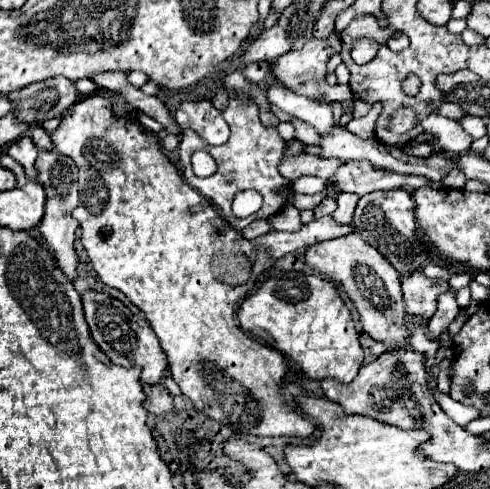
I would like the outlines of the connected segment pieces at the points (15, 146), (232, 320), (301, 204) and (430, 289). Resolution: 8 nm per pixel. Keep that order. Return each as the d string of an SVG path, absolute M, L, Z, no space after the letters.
M30 136L18 138L16 142L10 144L8 154L10 154L12 158L16 158L16 160L24 166L28 178L32 180L34 174L36 174L36 172L34 172L34 160L36 160L36 156L38 156L38 148L36 148L36 144L32 142L32 138L30 138Z
M100 94L78 100L62 116L60 126L50 136L56 150L70 156L80 170L80 204L72 210L72 216L80 224L80 242L88 252L96 274L104 284L124 292L130 302L146 314L146 320L168 356L170 372L182 394L192 400L196 410L236 432L308 438L316 424L278 400L278 388L286 374L284 356L244 334L238 326L236 308L254 288L256 278L278 258L322 240L352 234L354 226L338 224L332 216L328 216L312 220L298 232L268 232L262 236L262 244L260 240L244 240L240 232L234 232L234 228L218 216L216 208L200 192L182 180L174 164L162 154L158 138L134 120L116 118L110 98Z
M324 188L322 192L318 192L318 194L312 194L312 196L304 196L304 194L296 194L294 196L294 206L298 208L298 210L306 210L306 208L316 208L324 198L328 196L328 190Z
M422 272L402 276L406 312L430 319L437 310L438 297L449 290L448 280L430 280Z

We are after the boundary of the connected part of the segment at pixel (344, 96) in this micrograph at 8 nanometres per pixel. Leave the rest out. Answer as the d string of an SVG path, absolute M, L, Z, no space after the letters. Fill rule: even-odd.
M332 32L330 36L326 38L312 38L308 40L308 44L304 44L304 48L296 50L296 52L288 52L276 60L272 60L274 68L272 68L272 74L276 76L276 80L280 84L284 84L286 88L294 90L296 94L302 94L302 96L308 96L308 98L318 98L318 100L326 100L326 102L334 102L334 100L352 100L352 90L346 86L346 88L332 88L328 84L322 84L324 82L324 74L326 74L326 62L334 56L342 52L342 32Z

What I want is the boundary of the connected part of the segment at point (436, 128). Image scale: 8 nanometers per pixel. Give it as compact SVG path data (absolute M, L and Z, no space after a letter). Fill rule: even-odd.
M430 114L428 118L424 118L424 134L432 136L432 146L436 146L438 152L446 152L446 154L462 154L466 152L472 142L471 136L468 136L460 124L456 120L438 116L438 114Z

